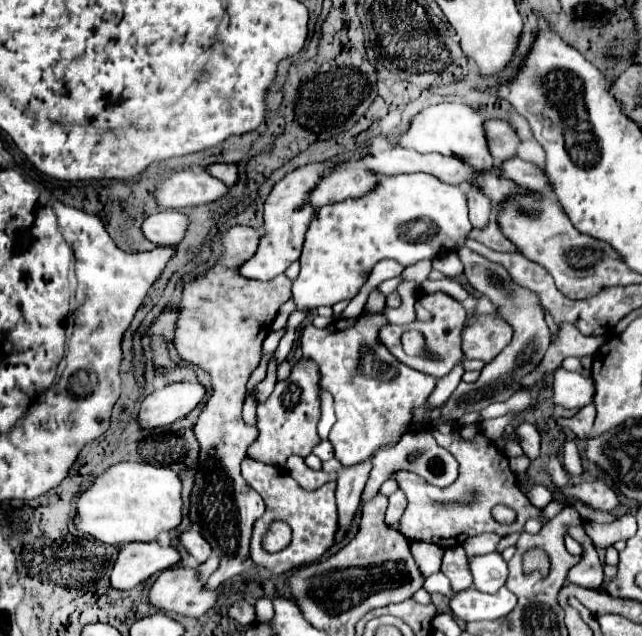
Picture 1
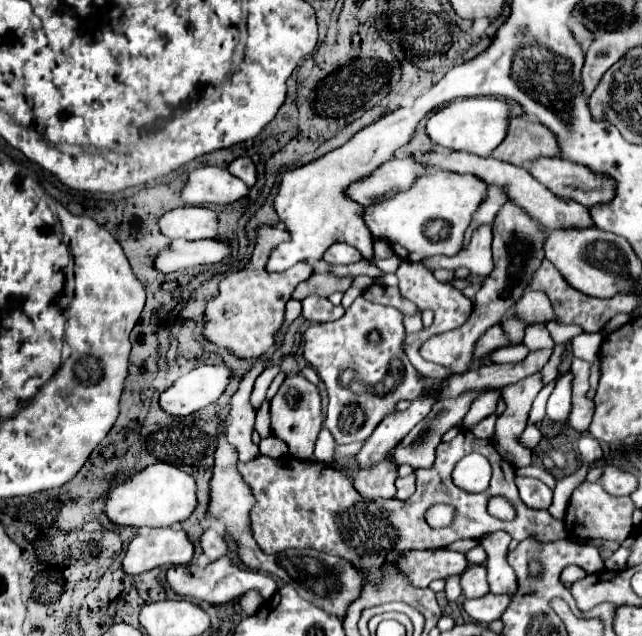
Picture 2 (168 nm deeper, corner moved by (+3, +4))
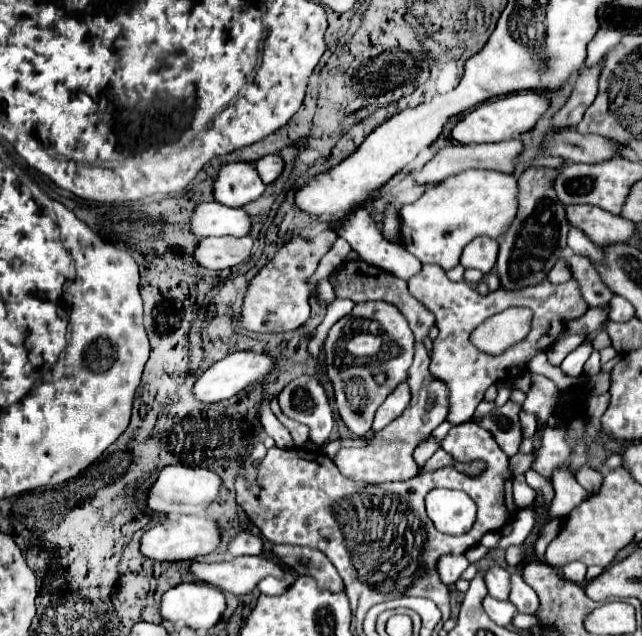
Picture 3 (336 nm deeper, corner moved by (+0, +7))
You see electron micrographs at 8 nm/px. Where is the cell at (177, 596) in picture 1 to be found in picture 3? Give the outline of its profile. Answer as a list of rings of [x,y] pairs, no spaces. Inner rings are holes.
[[[251,555],[251,557],[237,557],[231,561],[221,563],[205,563],[205,561],[193,561],[189,565],[189,573],[211,587],[229,591],[233,595],[247,595],[255,589],[255,585],[273,575],[281,577],[283,567],[267,557]]]

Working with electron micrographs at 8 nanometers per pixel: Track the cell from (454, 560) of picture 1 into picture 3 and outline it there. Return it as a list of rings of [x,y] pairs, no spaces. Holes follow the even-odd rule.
[[[489,567],[483,575],[487,591],[495,599],[507,599],[509,595],[509,571],[503,567]]]

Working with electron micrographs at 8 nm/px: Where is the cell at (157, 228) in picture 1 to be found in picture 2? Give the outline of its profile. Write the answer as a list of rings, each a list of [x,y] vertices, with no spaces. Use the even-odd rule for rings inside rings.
[[[182,206],[182,208],[166,212],[160,218],[158,226],[160,226],[160,232],[168,236],[170,240],[216,238],[218,236],[218,214],[202,206]]]

